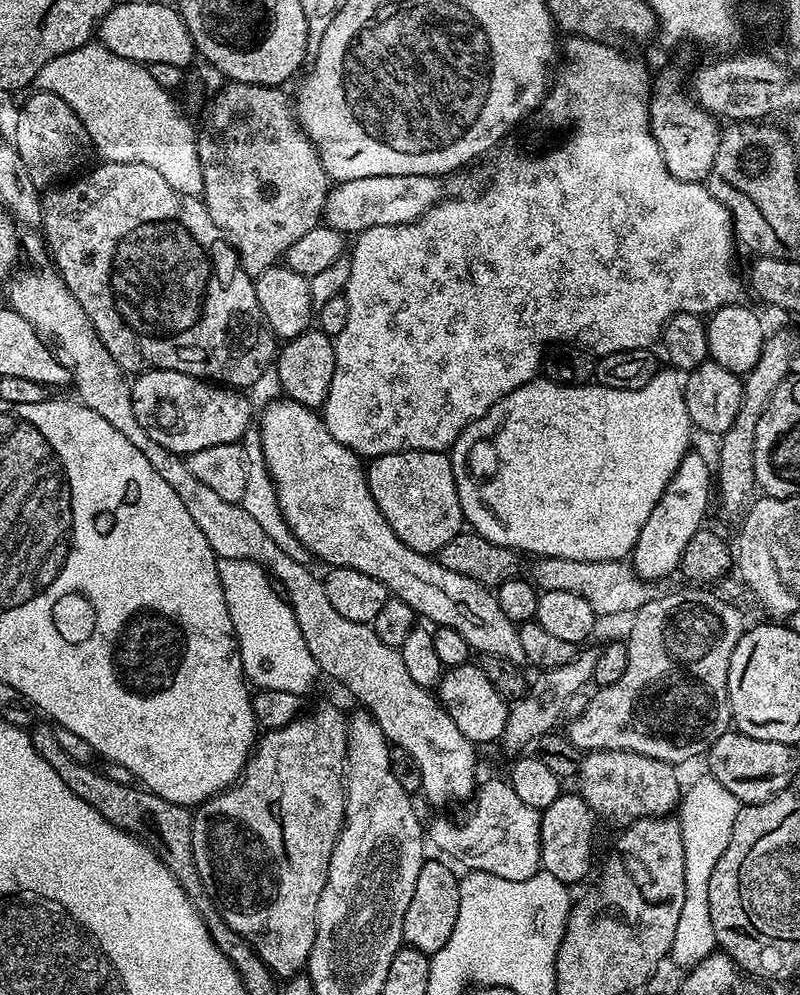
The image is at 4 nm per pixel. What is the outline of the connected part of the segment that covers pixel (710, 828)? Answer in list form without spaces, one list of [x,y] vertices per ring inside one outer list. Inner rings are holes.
[[[701,774],[692,785],[685,787],[678,805],[678,819],[682,830],[682,846],[684,847],[684,886],[685,897],[682,898],[682,915],[678,918],[678,930],[674,930],[674,942],[670,953],[671,963],[676,963],[683,970],[691,970],[695,964],[717,951],[718,945],[714,938],[714,922],[710,922],[710,874],[714,874],[714,866],[718,866],[718,858],[726,854],[726,846],[730,846],[730,838],[734,834],[734,818],[742,810],[742,805],[722,782],[712,776]]]

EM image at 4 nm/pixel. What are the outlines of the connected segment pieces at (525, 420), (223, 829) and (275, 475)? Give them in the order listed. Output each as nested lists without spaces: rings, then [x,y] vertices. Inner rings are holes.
[[[676,370],[657,371],[646,386],[638,390],[622,390],[621,388],[604,388],[595,382],[584,382],[581,388],[563,388],[563,383],[552,378],[537,378],[528,384],[518,386],[510,394],[506,394],[482,418],[468,424],[458,434],[458,438],[450,449],[454,482],[458,490],[458,502],[462,506],[462,514],[467,527],[495,544],[501,544],[517,553],[533,552],[533,557],[549,556],[550,558],[574,558],[575,560],[624,560],[631,557],[632,547],[638,542],[638,534],[642,534],[642,526],[646,526],[646,518],[654,510],[654,506],[662,498],[670,478],[678,470],[682,458],[688,451],[694,435],[690,422],[690,414],[686,410],[684,385],[682,376]]]
[[[320,704],[313,712],[305,711],[297,715],[286,726],[269,728],[257,739],[256,746],[249,756],[243,772],[240,773],[231,788],[225,788],[216,796],[211,796],[192,812],[192,841],[194,842],[194,862],[198,874],[202,878],[205,892],[212,897],[220,917],[243,940],[248,943],[266,962],[277,978],[291,978],[305,971],[308,955],[314,946],[314,930],[316,929],[316,911],[318,898],[322,894],[322,886],[326,886],[326,874],[330,870],[330,858],[334,854],[334,846],[340,837],[344,825],[344,781],[346,779],[346,761],[348,758],[348,716],[336,704]]]
[[[281,398],[263,405],[261,412],[258,431],[264,464],[276,485],[284,520],[305,550],[325,560],[325,565],[362,570],[378,578],[417,617],[425,616],[429,625],[458,630],[473,653],[506,658],[521,666],[527,663],[519,627],[503,613],[493,591],[466,574],[446,570],[439,559],[410,550],[390,530],[368,489],[365,461],[326,430],[319,411]]]

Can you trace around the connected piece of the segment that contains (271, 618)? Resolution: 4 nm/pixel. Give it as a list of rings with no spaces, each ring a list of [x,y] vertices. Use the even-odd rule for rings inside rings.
[[[226,558],[217,559],[216,565],[245,677],[257,689],[290,690],[290,694],[303,697],[318,677],[318,669],[287,599],[274,594],[271,579],[260,564]]]

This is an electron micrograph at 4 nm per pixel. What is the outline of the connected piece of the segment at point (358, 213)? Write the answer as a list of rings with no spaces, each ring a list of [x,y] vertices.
[[[375,176],[342,180],[329,187],[322,220],[345,234],[359,234],[370,230],[370,226],[412,224],[440,203],[445,195],[440,184],[443,183],[434,176]]]

